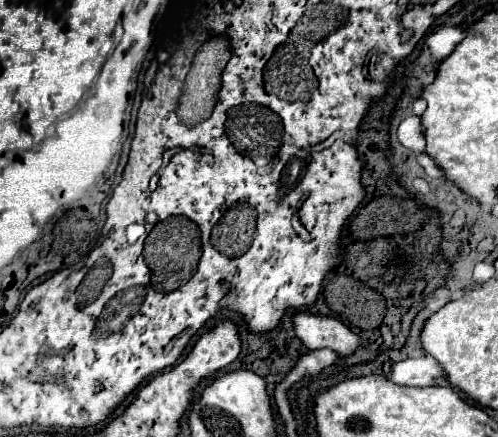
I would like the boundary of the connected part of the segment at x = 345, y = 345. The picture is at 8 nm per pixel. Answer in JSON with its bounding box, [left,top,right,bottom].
[293,312,361,356]

